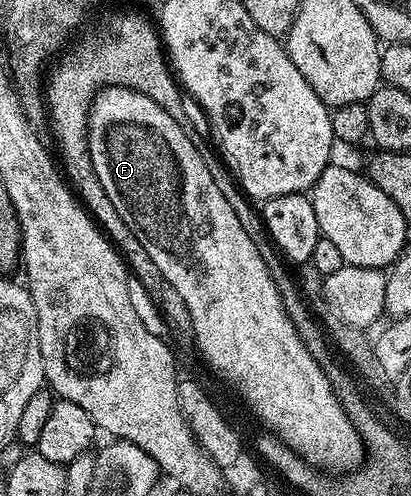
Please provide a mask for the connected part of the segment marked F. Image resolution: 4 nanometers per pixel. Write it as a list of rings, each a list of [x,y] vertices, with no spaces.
[[[107,85],[97,90],[93,95],[91,104],[87,109],[87,128],[89,131],[89,150],[91,151],[91,163],[95,167],[95,175],[99,175],[99,183],[103,183],[103,191],[107,191],[107,199],[111,199],[111,207],[119,211],[119,219],[131,227],[135,239],[143,243],[143,251],[151,255],[155,262],[155,267],[159,267],[163,279],[167,279],[169,289],[175,294],[176,300],[186,304],[187,315],[193,324],[191,341],[197,344],[197,349],[201,352],[201,357],[226,381],[227,384],[233,385],[233,389],[239,396],[245,400],[245,405],[262,421],[264,428],[269,430],[290,449],[294,449],[298,455],[309,463],[317,464],[321,467],[332,467],[336,470],[344,470],[356,464],[357,454],[362,454],[363,446],[361,436],[351,427],[349,417],[345,414],[345,409],[341,405],[340,399],[337,398],[337,392],[333,390],[333,384],[327,379],[325,370],[321,362],[309,354],[309,349],[303,343],[303,339],[297,334],[297,329],[291,323],[287,311],[283,307],[283,299],[275,287],[275,283],[269,274],[267,263],[263,255],[259,255],[259,247],[243,231],[243,223],[239,223],[239,215],[235,215],[235,207],[227,203],[227,195],[215,187],[215,179],[211,179],[211,171],[207,171],[207,163],[203,155],[195,147],[193,137],[185,134],[186,126],[182,122],[171,119],[155,99],[151,99],[142,93],[136,93],[128,85]]]

